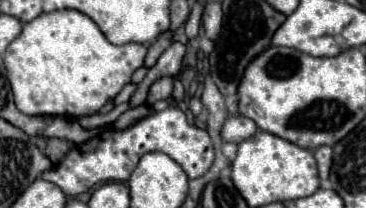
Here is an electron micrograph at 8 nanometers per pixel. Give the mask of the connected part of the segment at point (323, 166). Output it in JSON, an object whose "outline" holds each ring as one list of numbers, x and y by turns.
{"outline":[[318,147,312,151,314,153,314,159,318,163,318,173,320,173,320,179,326,183,328,181,328,173,330,173,330,165,332,165,332,147]]}

